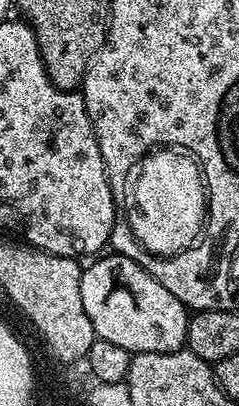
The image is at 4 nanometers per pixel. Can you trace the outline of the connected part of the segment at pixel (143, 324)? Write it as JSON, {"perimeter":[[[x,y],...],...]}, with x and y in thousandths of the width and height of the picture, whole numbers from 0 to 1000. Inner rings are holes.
{"perimeter":[[[431,626],[389,655],[347,663],[339,685],[339,744],[356,744],[356,773],[389,793],[389,813],[410,835],[473,842],[485,852],[523,852],[540,869],[573,867],[741,867],[782,845],[782,793],[791,764],[657,685],[640,685],[573,645],[519,631]]]}

